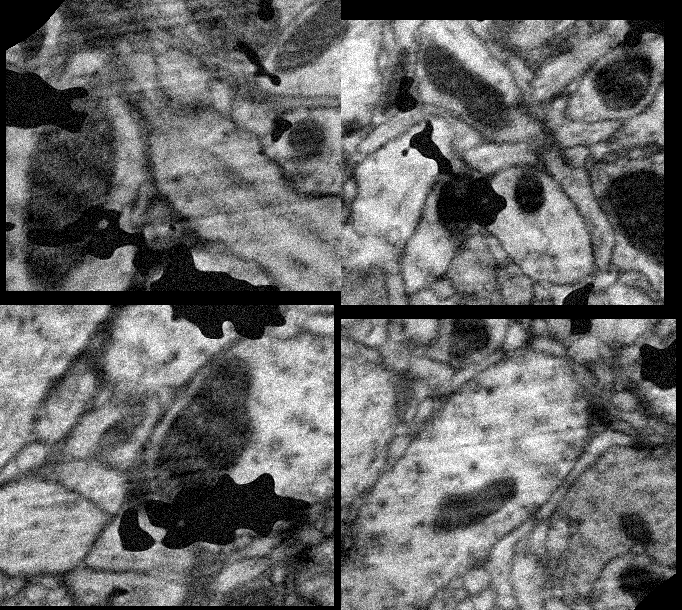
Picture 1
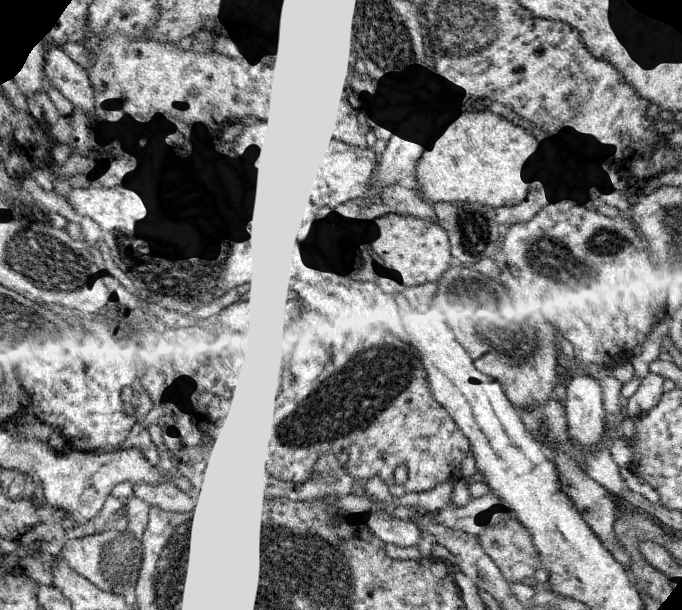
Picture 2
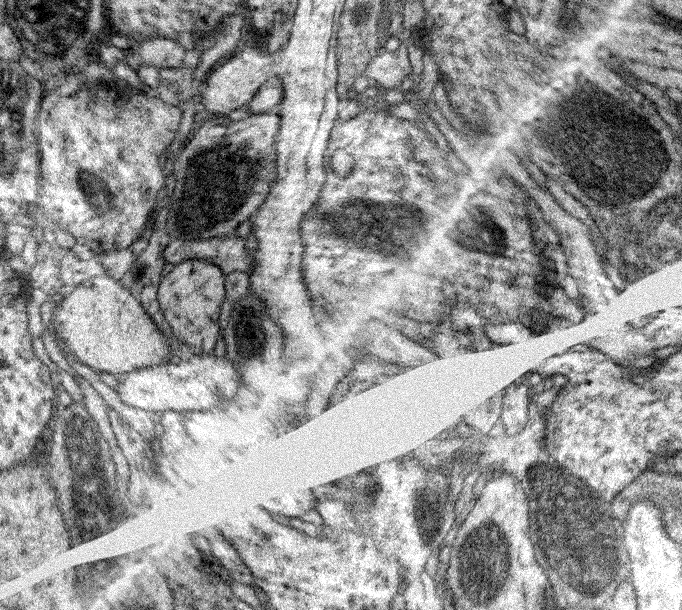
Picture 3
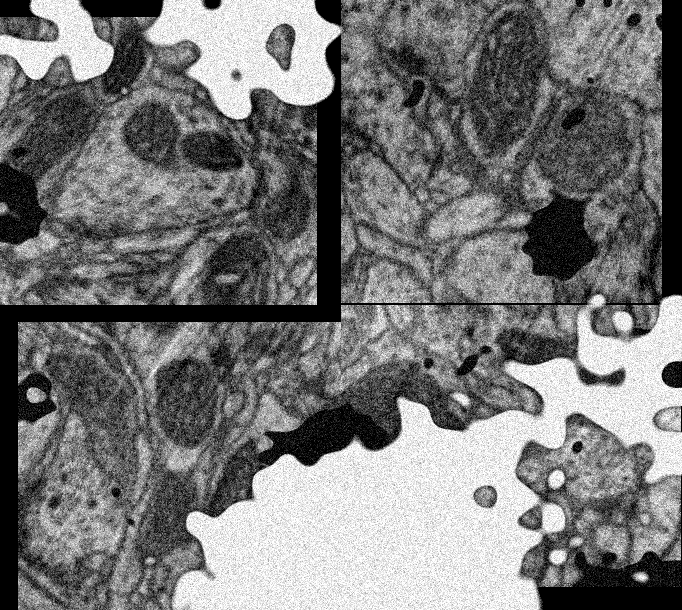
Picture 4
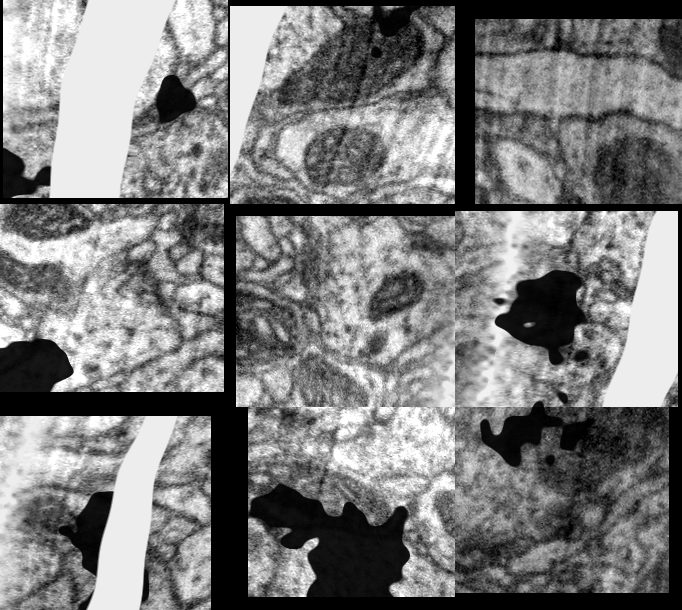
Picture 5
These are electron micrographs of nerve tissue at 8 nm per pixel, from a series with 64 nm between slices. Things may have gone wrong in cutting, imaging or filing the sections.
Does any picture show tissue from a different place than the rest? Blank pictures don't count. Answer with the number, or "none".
1

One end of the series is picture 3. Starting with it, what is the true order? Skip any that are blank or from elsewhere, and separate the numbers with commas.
3, 5, 2, 4

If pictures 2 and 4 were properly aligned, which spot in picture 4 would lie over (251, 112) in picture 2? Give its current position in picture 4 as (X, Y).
(377, 141)

